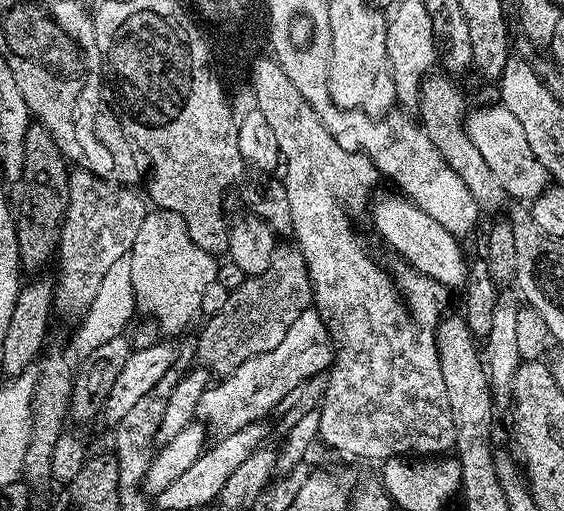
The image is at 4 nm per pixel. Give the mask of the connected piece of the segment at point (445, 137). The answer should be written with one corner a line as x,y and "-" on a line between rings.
431,74
422,84
420,102
416,109
419,115
422,114
422,116
420,115
422,129
428,134
432,146
436,146
436,150
440,150
444,162
448,162
448,166
452,166
452,170
456,170
460,182
464,182
464,186
468,186
468,194
472,194
479,209
502,208
508,203
504,186
500,186
496,174
492,174
488,162
484,162
480,150
476,150
475,143
472,142
472,138
468,138
466,133
465,119
468,115
468,107
466,108
465,102
462,101
462,92
454,85
457,83
449,75
441,75

